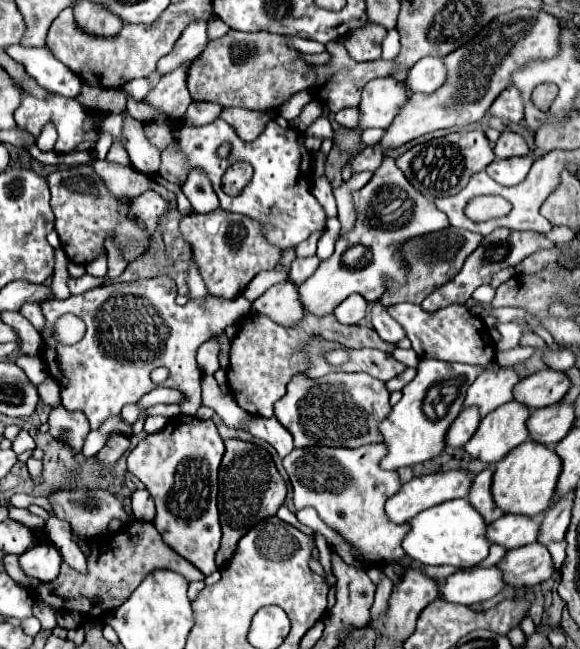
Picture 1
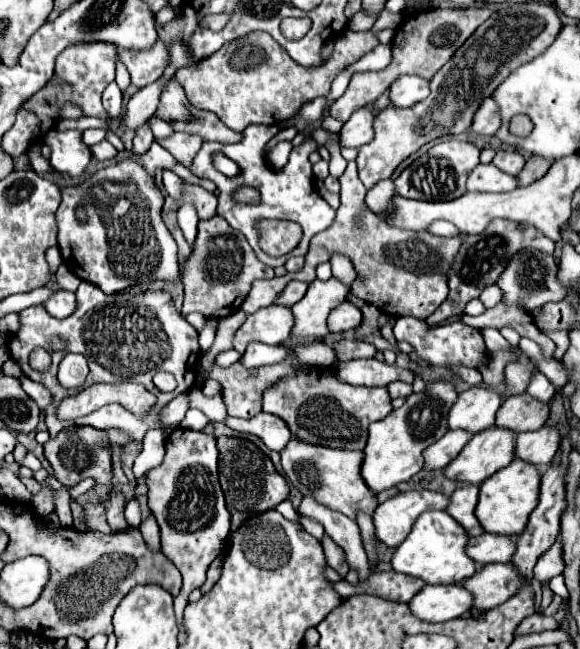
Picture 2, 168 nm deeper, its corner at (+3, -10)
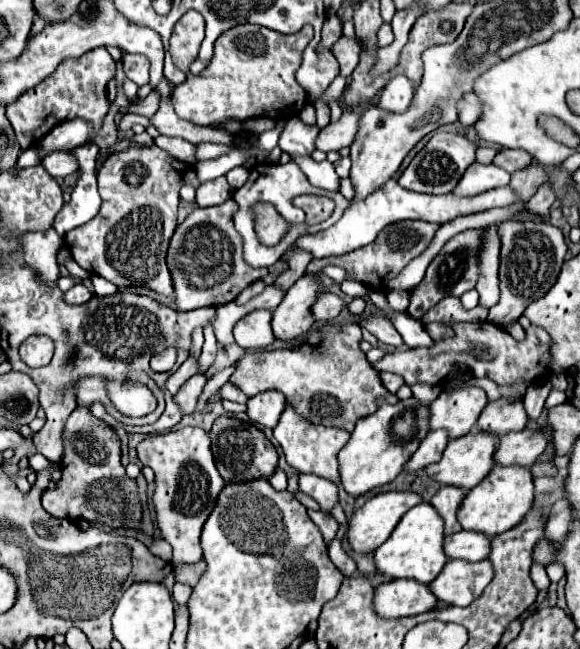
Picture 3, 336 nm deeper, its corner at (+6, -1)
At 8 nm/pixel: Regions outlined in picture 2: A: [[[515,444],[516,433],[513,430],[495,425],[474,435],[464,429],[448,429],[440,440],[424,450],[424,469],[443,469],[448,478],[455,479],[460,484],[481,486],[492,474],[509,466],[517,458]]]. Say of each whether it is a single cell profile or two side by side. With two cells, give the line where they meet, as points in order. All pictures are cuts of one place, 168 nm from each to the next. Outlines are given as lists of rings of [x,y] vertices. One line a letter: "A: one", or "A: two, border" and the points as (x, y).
A: two, border (473, 435), (461, 450), (442, 468)

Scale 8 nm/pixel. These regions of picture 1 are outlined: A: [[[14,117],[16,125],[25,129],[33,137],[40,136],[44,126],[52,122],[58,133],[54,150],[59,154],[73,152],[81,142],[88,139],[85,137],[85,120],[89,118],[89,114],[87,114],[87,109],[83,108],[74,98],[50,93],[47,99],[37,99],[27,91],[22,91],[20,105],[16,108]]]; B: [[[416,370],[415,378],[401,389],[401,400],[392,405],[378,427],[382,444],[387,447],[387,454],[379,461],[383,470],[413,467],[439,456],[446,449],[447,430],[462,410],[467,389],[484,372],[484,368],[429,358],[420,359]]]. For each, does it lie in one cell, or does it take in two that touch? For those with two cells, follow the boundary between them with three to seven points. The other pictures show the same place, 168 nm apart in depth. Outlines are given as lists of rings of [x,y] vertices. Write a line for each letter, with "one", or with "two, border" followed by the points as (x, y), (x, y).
A: one
B: one

